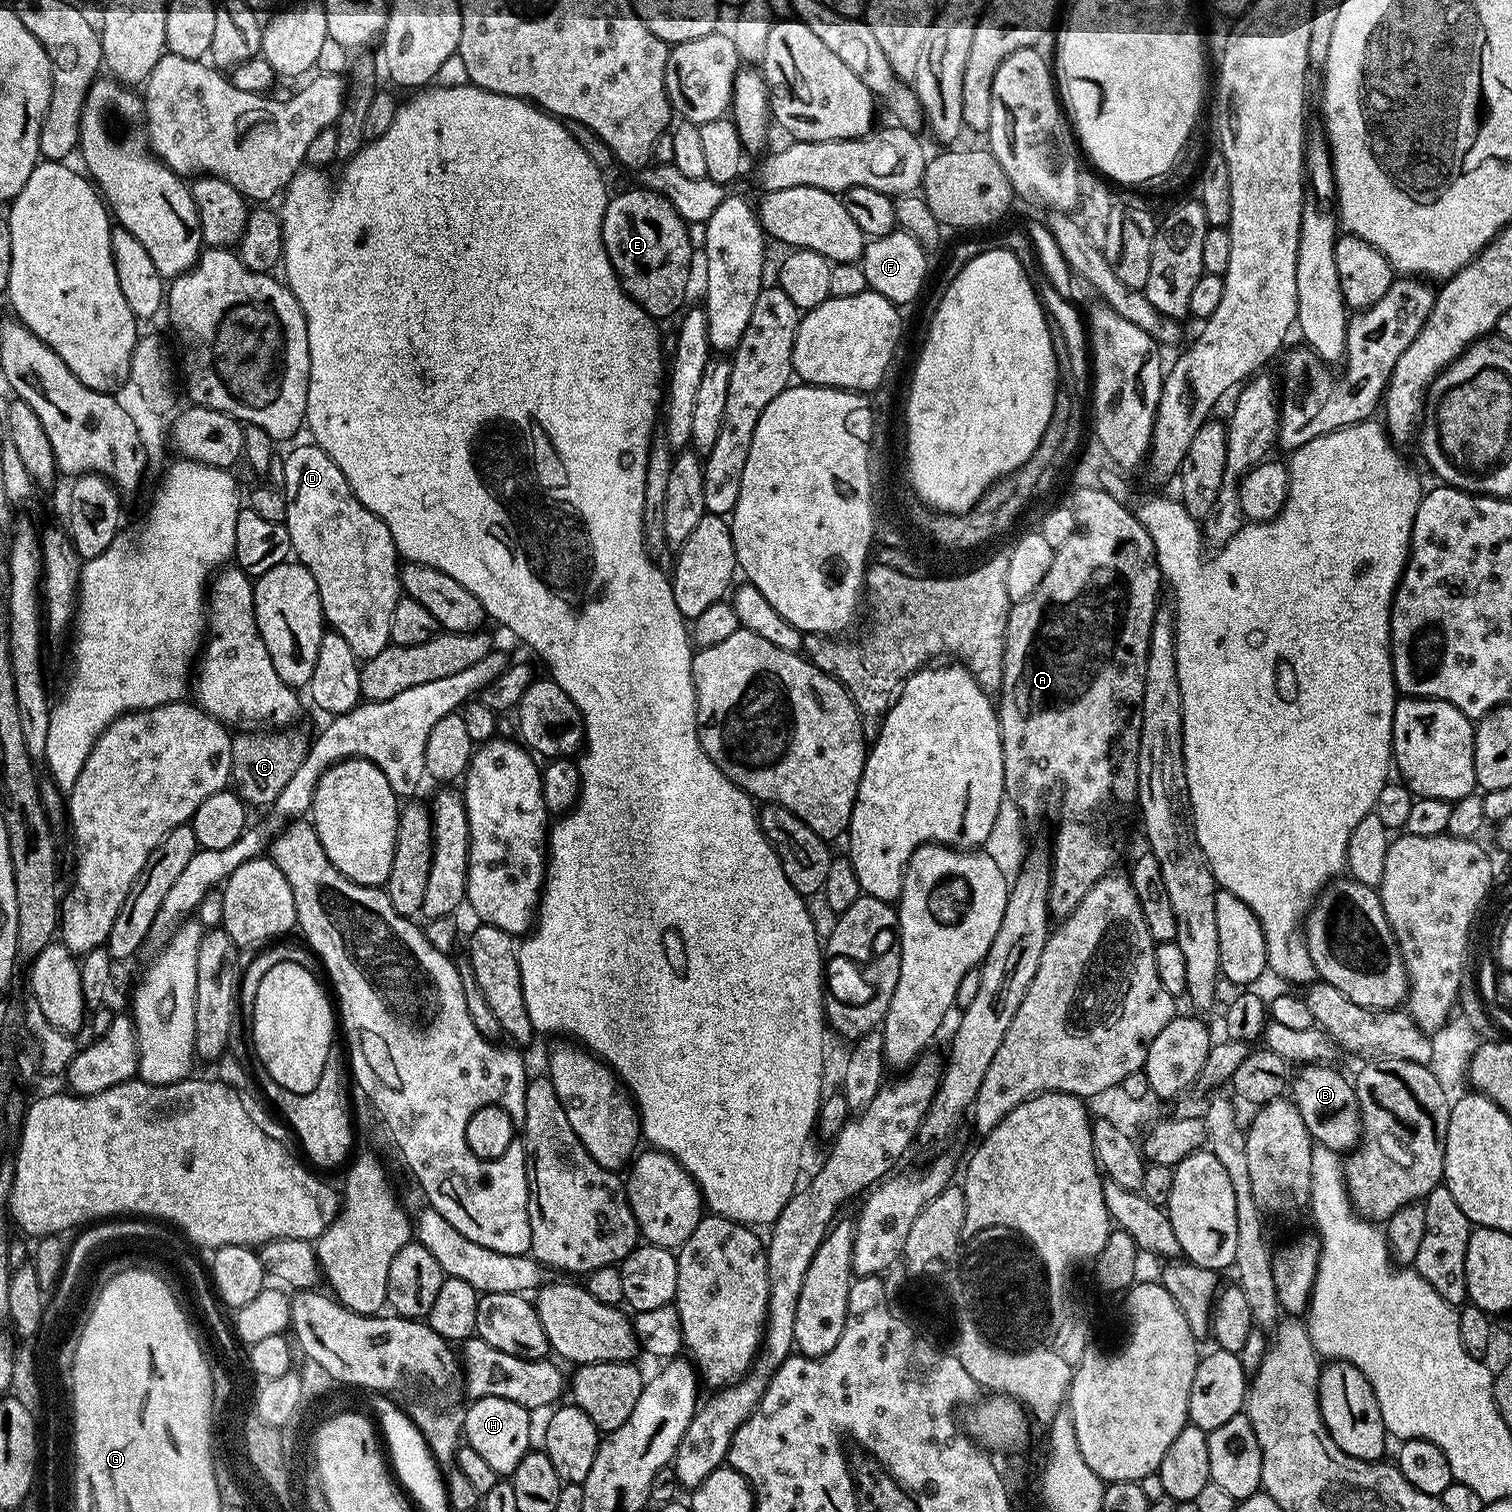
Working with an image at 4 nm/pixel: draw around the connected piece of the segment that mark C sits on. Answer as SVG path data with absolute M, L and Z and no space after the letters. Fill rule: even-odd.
M288 726L283 730L272 730L265 736L255 736L255 731L244 730L232 737L232 779L234 791L237 796L248 806L253 804L264 804L271 806L286 790L286 782L290 782L291 776L296 773L298 766L308 753L310 736L299 732L299 727Z

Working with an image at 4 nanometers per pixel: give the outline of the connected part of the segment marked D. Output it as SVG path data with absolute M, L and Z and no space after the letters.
M307 442L308 444L300 444L297 448L292 448L288 452L288 457L284 460L284 486L282 485L282 493L285 501L288 503L286 506L286 527L290 534L290 542L292 543L292 552L294 553L295 559L306 566L306 570L310 570L310 574L314 574L314 582L318 586L318 594L320 595L320 601L322 602L322 610L324 611L324 619L329 629L335 630L338 634L342 634L342 638L346 638L346 642L350 642L350 650L354 650L354 654L361 661L369 660L374 658L374 654L378 654L384 648L389 647L390 644L390 617L394 615L394 606L400 601L402 595L402 589L400 586L400 570L402 567L401 561L398 559L398 553L396 551L396 540L390 538L390 530L387 524L384 523L380 517L372 513L371 508L362 506L362 502L358 502L358 498L354 494L354 490L350 490L350 482L346 482L346 474L342 474L342 470L338 470L338 466L334 462L334 458L330 458L330 454L326 454L326 450L319 448L315 442Z

